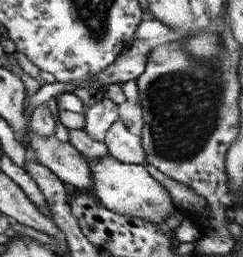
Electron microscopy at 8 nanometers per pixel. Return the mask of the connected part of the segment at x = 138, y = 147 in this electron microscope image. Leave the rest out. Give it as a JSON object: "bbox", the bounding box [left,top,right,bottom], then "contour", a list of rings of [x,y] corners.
{"bbox":[104,121,148,165],"contour":[[[116,121],[106,133],[104,144],[110,149],[110,156],[121,163],[148,165],[141,137],[130,133],[124,123]]]}

